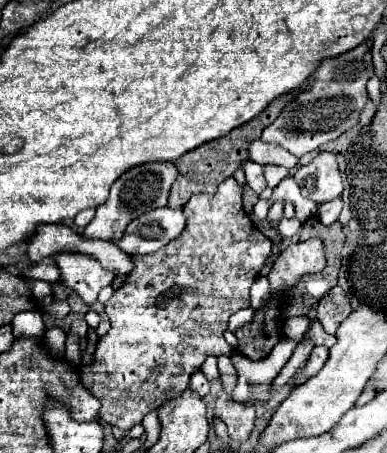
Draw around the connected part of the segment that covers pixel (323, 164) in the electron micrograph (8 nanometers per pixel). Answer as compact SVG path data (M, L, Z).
M321 152L311 164L297 168L295 180L301 194L317 204L331 202L343 192L337 160L331 152Z

